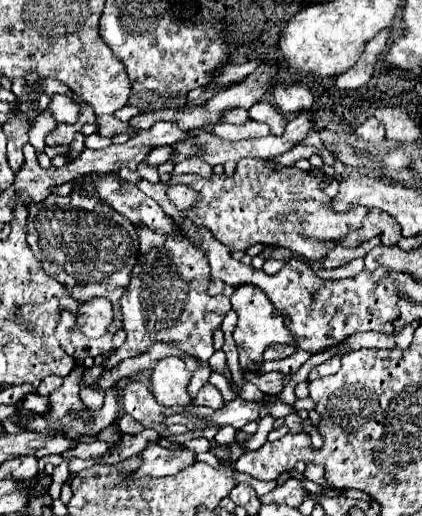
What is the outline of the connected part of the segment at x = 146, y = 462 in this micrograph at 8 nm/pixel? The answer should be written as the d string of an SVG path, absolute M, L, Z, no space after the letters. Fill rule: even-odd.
M149 442L147 448L141 452L141 466L135 474L137 476L171 476L187 466L195 464L197 454L195 450L167 450L155 442Z

